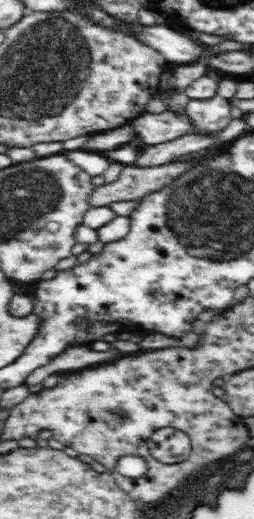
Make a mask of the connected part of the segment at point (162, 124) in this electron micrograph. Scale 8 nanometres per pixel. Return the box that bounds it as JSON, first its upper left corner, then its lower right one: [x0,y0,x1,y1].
[130,110,192,145]

